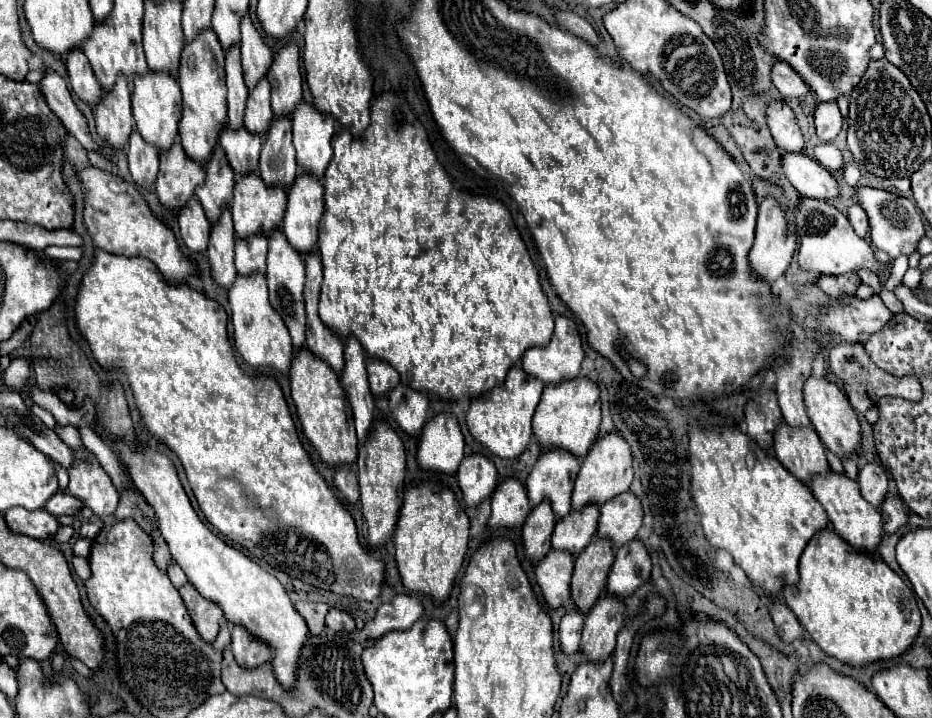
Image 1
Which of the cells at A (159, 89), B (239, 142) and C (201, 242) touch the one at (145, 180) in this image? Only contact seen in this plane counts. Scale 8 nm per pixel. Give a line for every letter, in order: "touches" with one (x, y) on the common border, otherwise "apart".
A: touches (145, 141)
B: apart
C: apart

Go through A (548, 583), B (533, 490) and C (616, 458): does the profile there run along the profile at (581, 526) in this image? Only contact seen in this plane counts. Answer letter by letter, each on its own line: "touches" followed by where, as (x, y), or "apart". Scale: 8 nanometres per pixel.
A: touches (563, 551)
B: touches (564, 518)
C: touches (585, 507)

